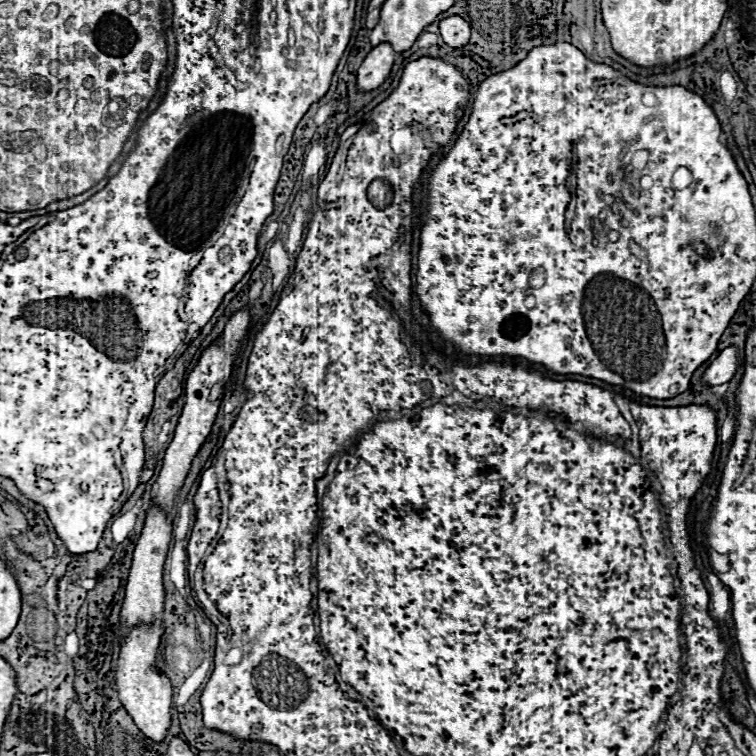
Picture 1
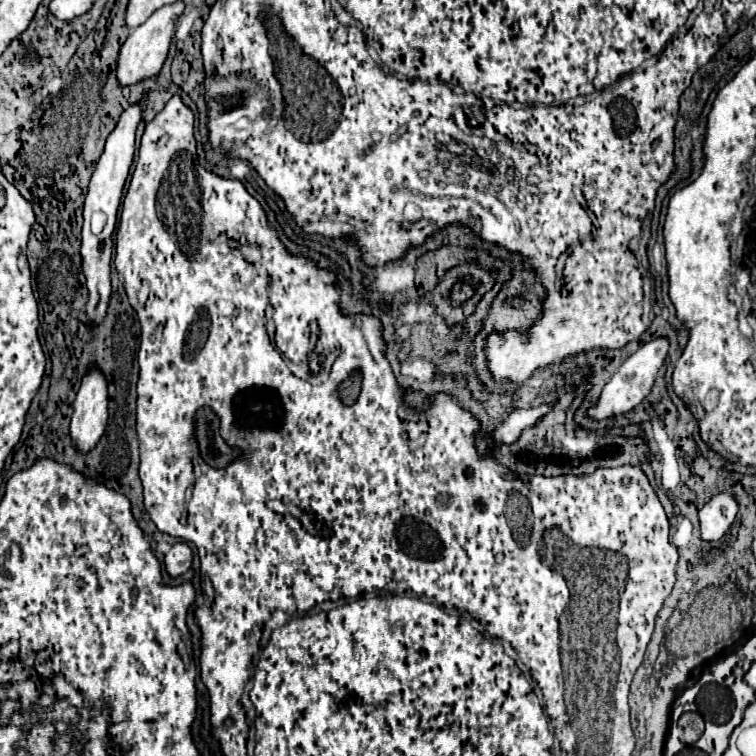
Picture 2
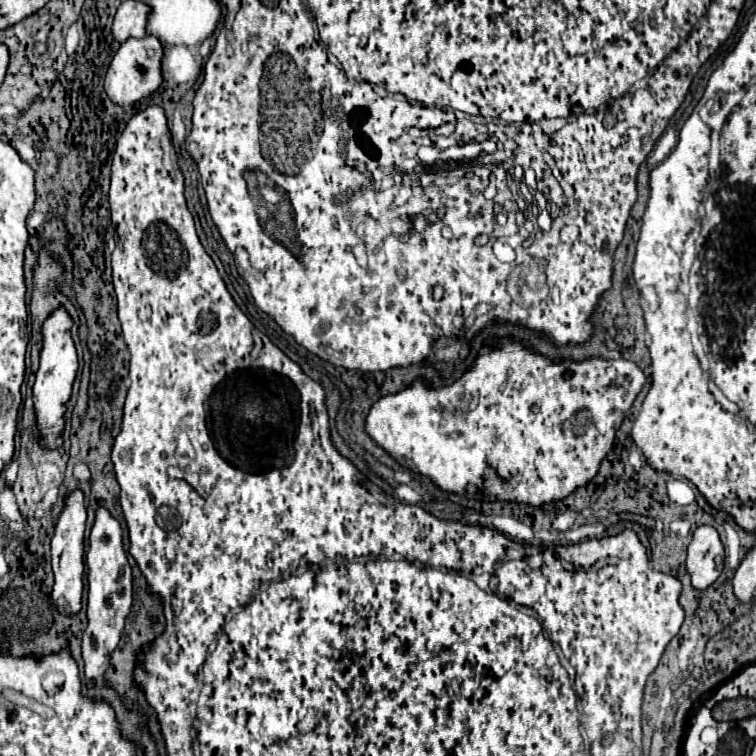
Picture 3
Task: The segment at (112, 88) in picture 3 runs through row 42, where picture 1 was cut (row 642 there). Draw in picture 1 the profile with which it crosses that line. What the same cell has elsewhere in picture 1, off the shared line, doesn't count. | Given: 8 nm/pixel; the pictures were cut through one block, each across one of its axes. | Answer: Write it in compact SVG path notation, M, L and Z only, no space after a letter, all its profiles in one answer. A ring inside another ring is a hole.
M156 618L150 624L138 624L130 630L120 646L120 654L116 660L116 690L118 700L126 708L126 712L134 718L134 724L152 740L160 742L166 736L170 726L170 706L172 706L172 684L170 680L154 666L154 658L160 646L160 638L164 634L162 618Z

